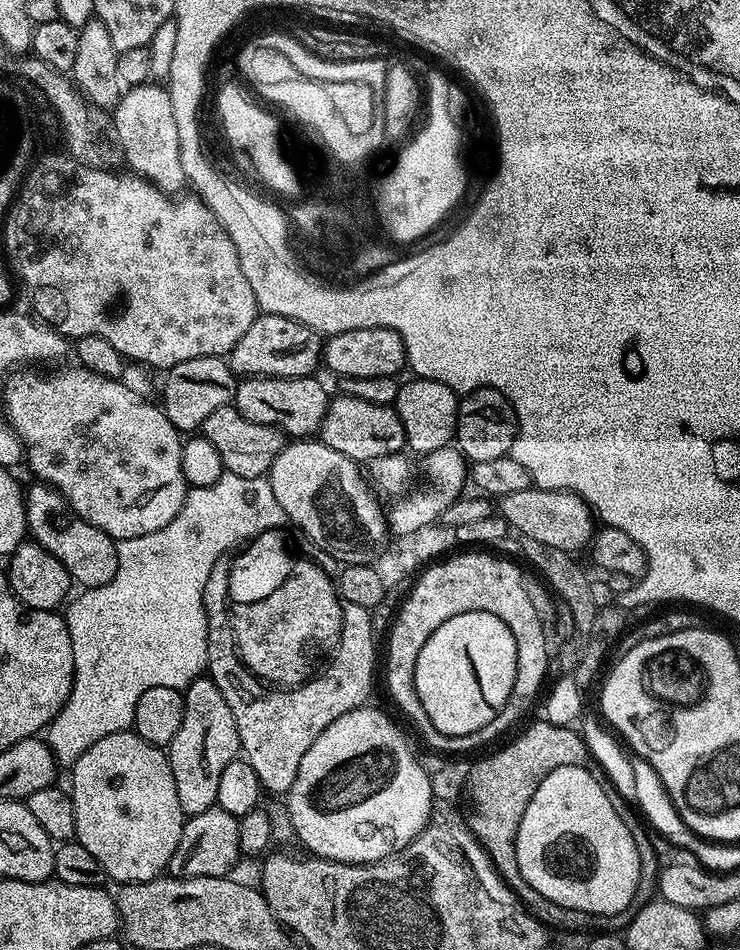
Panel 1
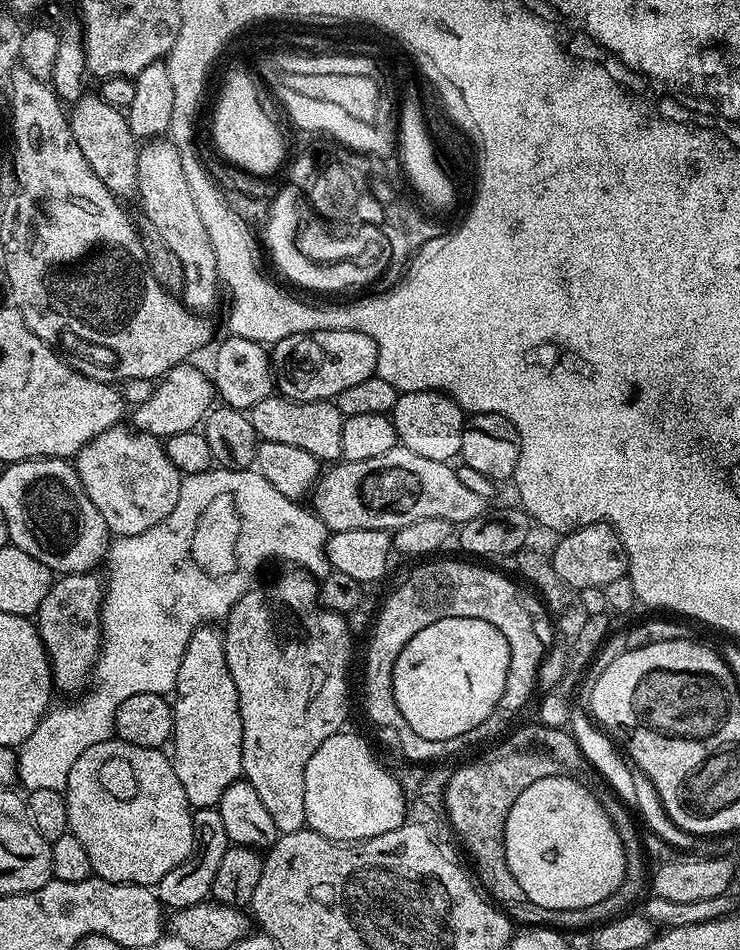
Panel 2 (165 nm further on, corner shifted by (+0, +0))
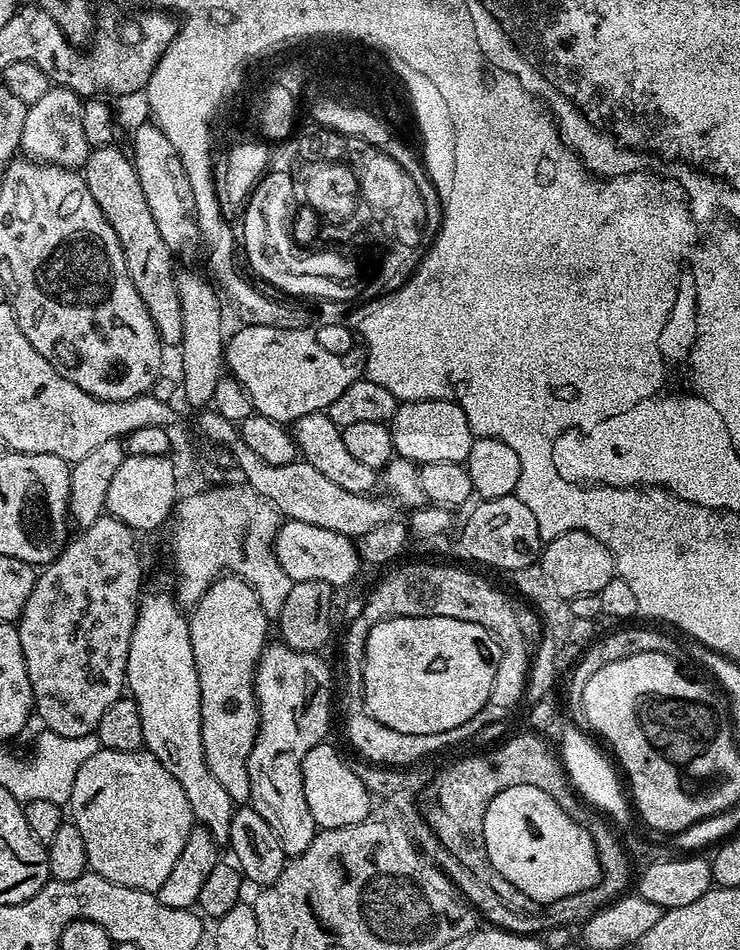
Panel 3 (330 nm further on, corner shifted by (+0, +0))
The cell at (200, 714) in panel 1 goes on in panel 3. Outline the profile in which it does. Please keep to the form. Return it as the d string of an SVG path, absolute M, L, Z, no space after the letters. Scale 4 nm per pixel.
M231 574L219 576L188 616L190 646L194 650L202 698L202 746L206 764L210 766L210 774L222 782L233 802L247 801L250 794L248 759L256 742L256 731L260 729L260 707L256 705L256 667L270 640L268 624L270 618L262 610L258 594L241 576Z

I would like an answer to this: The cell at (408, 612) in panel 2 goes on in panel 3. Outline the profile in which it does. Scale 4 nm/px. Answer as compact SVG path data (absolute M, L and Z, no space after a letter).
M408 564L393 576L386 577L369 594L364 609L353 618L344 636L342 652L352 652L352 672L356 672L356 668L364 668L364 647L370 630L378 626L378 622L399 616L458 618L482 626L500 648L490 703L512 710L516 703L525 699L530 669L528 640L507 594L495 588L486 577L467 572L464 568L451 568L448 564Z

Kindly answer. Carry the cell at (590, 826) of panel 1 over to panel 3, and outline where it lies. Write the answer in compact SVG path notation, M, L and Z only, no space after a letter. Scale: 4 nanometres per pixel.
M510 786L498 793L490 806L486 806L484 845L490 854L490 862L502 874L502 878L518 886L526 898L534 898L534 902L539 904L553 904L562 898L570 898L570 894L590 890L600 881L600 858L590 834L541 788Z

